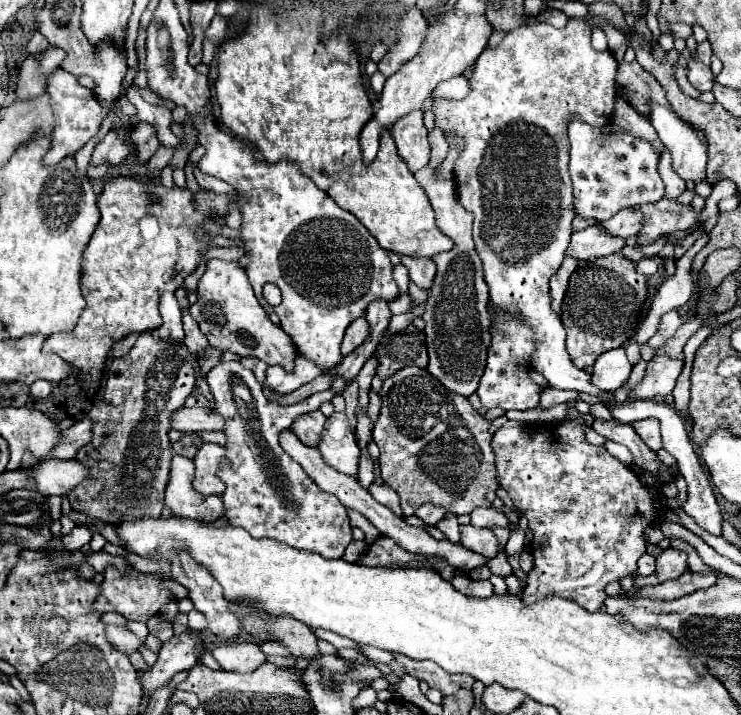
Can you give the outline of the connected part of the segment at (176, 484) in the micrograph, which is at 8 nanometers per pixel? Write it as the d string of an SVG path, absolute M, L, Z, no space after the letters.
M174 456L172 458L172 466L170 466L170 480L166 486L166 506L168 510L192 518L192 520L202 520L202 522L214 522L224 514L222 508L222 500L220 496L202 496L198 492L194 492L192 488L192 480L194 478L194 462L186 456Z

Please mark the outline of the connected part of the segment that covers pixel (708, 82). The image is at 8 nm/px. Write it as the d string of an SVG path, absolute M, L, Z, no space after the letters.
M690 60L688 66L690 66L690 70L688 70L688 80L690 80L690 84L692 84L694 88L702 90L702 92L712 90L712 86L716 84L716 78L714 78L710 66L704 66L704 64L698 62L698 60Z

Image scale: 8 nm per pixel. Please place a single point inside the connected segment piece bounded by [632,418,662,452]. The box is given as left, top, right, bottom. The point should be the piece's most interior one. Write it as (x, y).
(648, 430)

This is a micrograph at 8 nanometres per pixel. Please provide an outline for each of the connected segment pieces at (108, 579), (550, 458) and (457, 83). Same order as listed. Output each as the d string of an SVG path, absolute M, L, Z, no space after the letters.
M110 566L104 572L104 580L100 584L102 592L100 596L94 600L94 612L96 614L106 614L106 612L118 612L120 616L128 618L128 620L136 620L136 622L148 622L152 616L156 616L160 612L160 608L164 604L168 604L172 600L170 592L166 592L164 588L160 588L158 578L162 576L150 576L150 574L142 574L138 576L138 572L132 570L132 574L118 574L118 568Z
M508 420L492 436L492 448L496 454L498 484L508 492L514 506L528 518L528 526L534 532L534 568L528 572L528 584L522 600L526 600L526 604L534 604L556 594L574 600L586 610L600 610L606 598L604 586L634 574L638 558L646 552L644 530L656 518L654 510L650 512L650 490L640 482L630 466L610 456L604 446L588 444L578 420L538 428L534 434L524 430L520 422Z
M457 76L441 82L434 90L436 98L464 98L468 94L468 80L464 76Z

